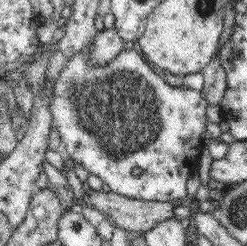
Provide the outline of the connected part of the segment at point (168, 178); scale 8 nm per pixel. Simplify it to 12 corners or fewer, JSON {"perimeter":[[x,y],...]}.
{"perimeter":[[135,46],[73,55],[52,123],[112,192],[186,201],[209,103]]}

